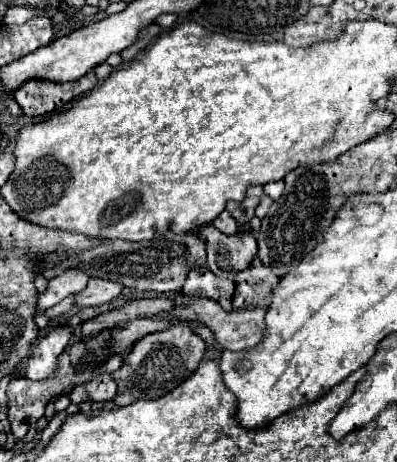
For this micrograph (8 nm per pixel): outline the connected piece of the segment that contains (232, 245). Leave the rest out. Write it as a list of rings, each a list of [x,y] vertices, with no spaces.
[[[212,225],[200,227],[200,237],[206,241],[208,269],[220,279],[234,279],[236,273],[248,269],[258,253],[254,235],[226,237]]]

